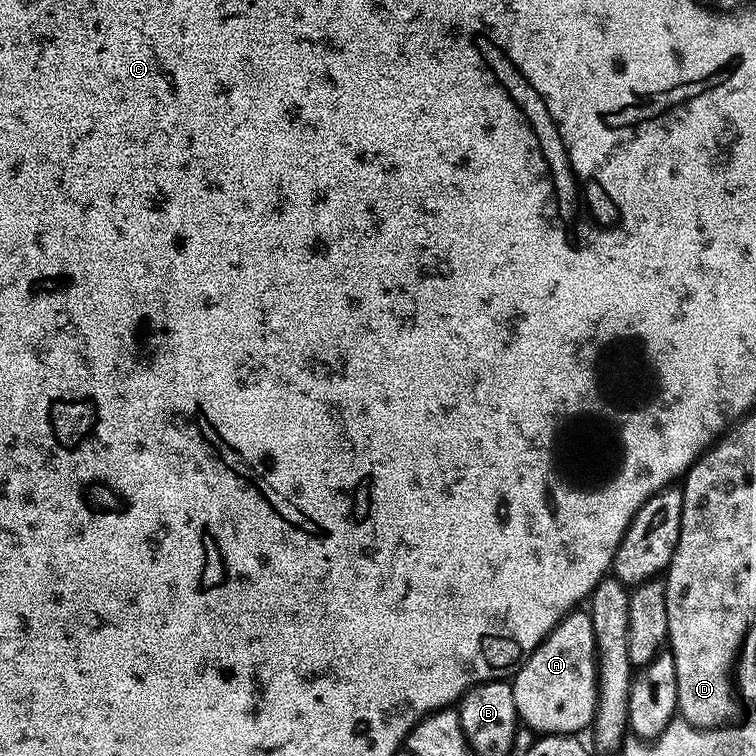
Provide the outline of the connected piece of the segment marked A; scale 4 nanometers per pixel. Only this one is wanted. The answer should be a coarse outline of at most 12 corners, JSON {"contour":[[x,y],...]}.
{"contour":[[573,610],[515,669],[516,715],[536,734],[596,716],[596,639]]}

